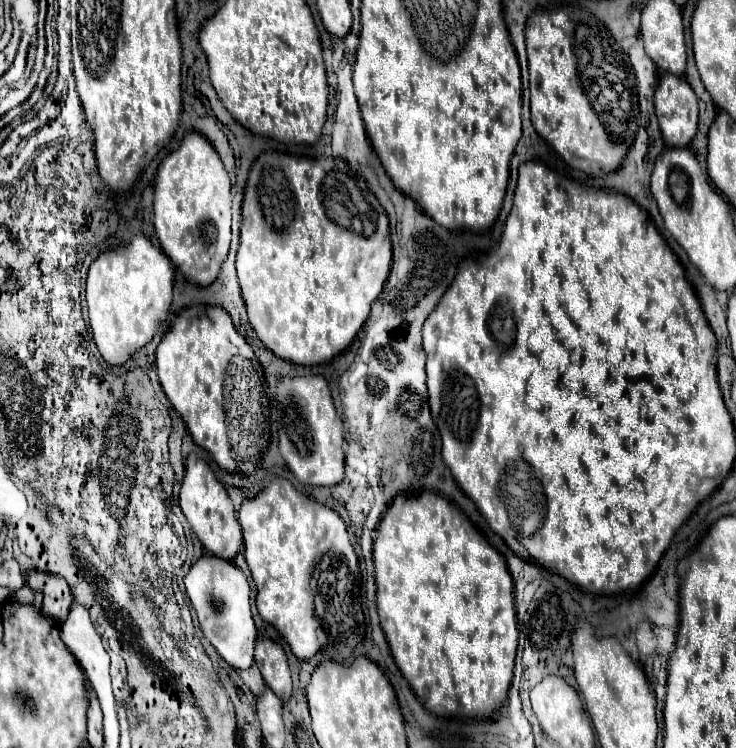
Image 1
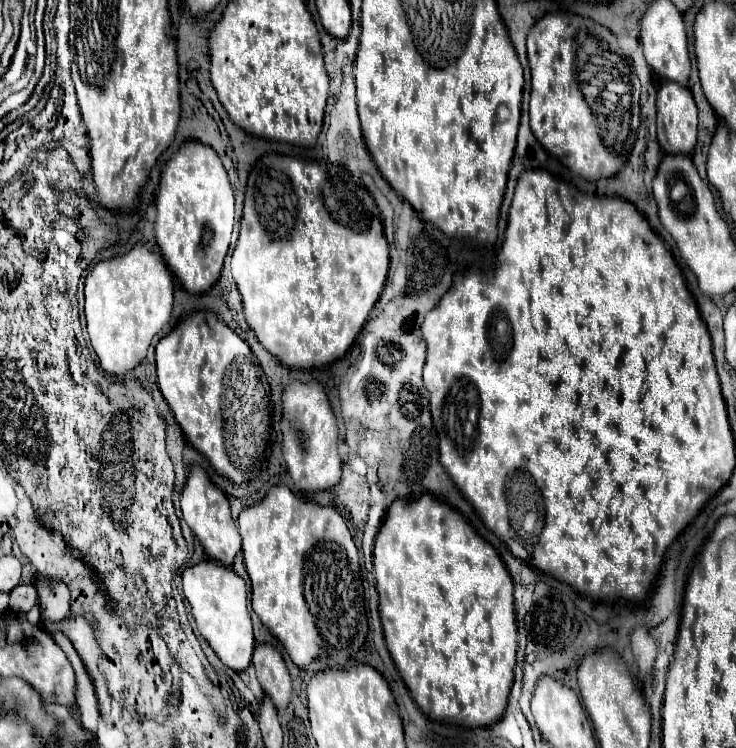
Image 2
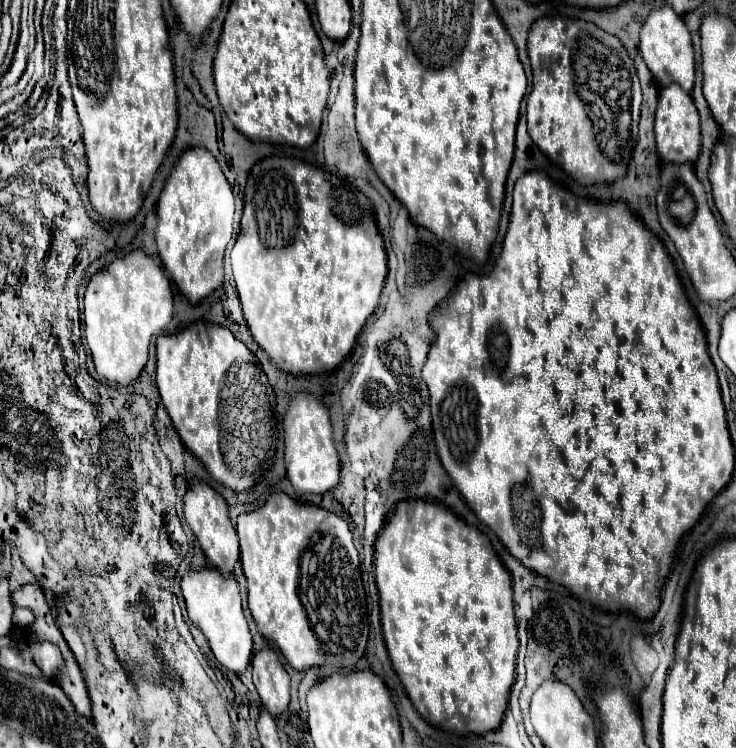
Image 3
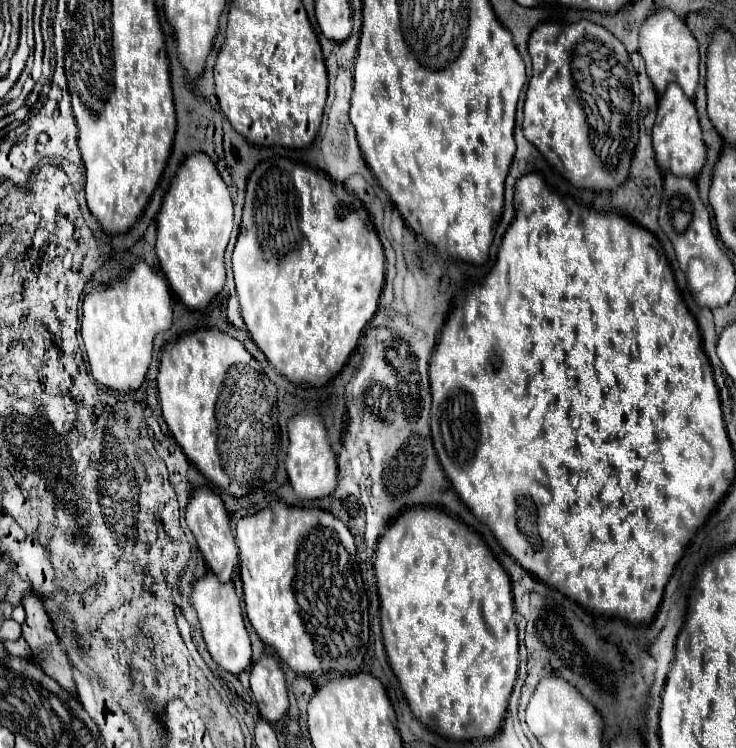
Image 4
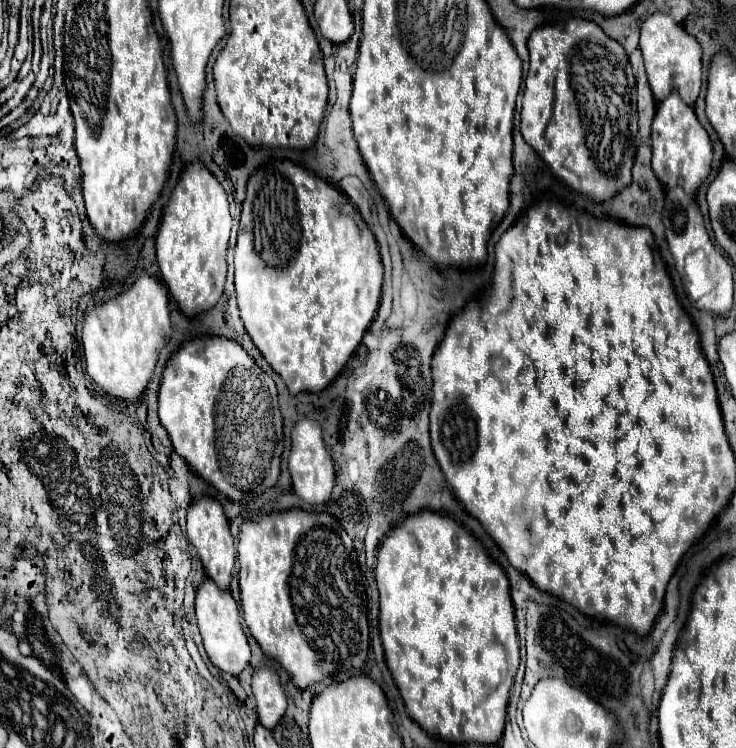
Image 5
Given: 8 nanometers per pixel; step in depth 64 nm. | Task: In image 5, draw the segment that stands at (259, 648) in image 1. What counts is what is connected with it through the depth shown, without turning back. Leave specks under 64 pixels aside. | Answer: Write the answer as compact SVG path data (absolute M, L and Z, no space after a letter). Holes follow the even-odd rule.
M268 666L258 668L252 678L252 694L256 698L260 724L268 730L274 730L278 720L286 712L286 696L278 674Z

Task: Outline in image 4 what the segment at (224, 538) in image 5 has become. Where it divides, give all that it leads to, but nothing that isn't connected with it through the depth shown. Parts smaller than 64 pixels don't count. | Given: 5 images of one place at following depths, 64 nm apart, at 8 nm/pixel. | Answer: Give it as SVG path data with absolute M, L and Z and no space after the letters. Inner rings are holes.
M210 488L194 490L190 504L186 506L186 522L188 522L190 532L196 538L198 550L202 552L208 570L212 574L216 574L220 582L230 582L234 566L238 562L238 546L236 546L236 538L230 530L230 518L228 518L228 512L226 512L220 496L214 494Z

